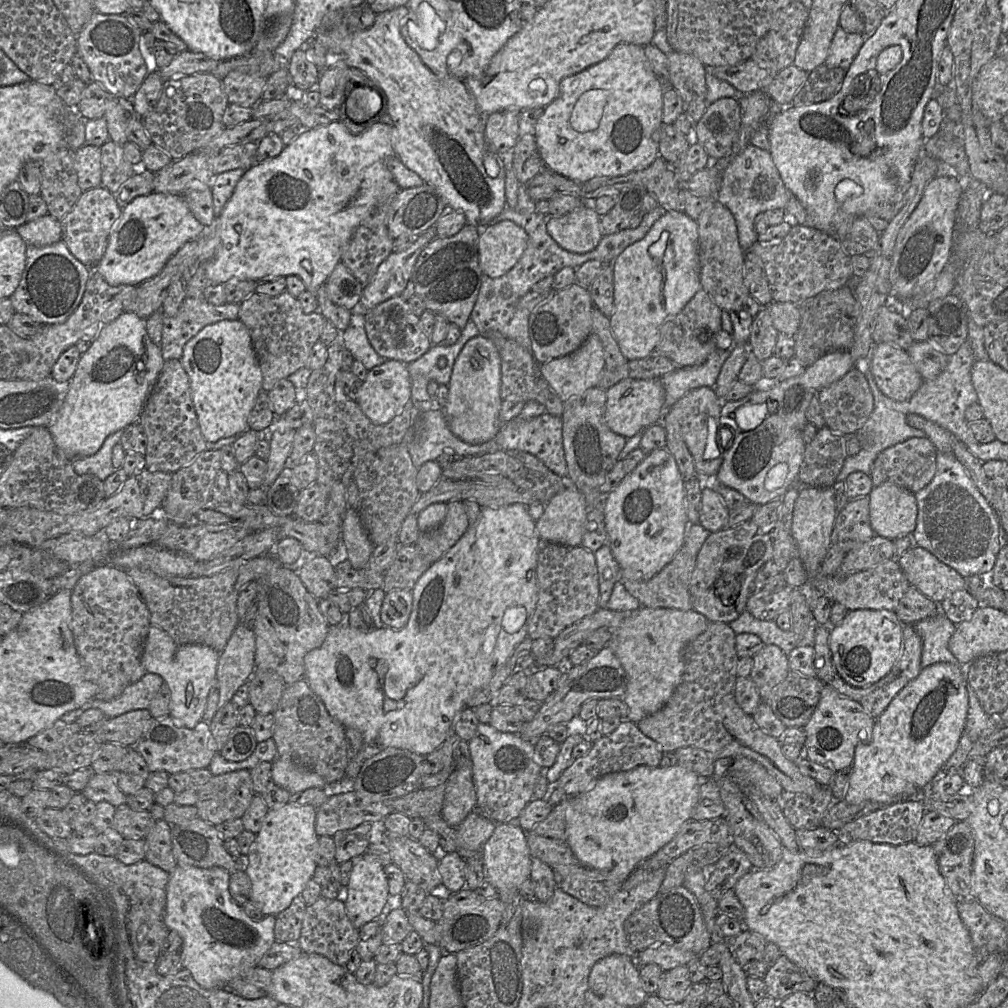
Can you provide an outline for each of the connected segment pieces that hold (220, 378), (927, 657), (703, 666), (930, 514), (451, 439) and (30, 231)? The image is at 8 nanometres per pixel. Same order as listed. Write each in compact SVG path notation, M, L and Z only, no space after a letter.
M238 319L222 320L205 326L183 348L180 359L191 388L194 410L201 433L208 443L241 435L248 427L248 418L262 390L262 372L247 327Z
M938 605L938 611L934 615L912 625L922 639L922 668L939 662L950 663L960 668L962 667L963 677L967 681L968 665L962 665L948 646L957 624L954 624L947 617L941 606Z
M709 622L706 630L700 634L698 637L696 637L694 640L692 640L685 648L684 650L684 663L685 663L685 670L682 677L682 680L680 684L675 689L674 693L672 694L669 701L666 703L666 705L657 713L654 713L643 720L639 721L637 724L638 728L649 738L656 741L660 746L663 752L670 752L670 751L676 751L679 748L686 747L686 746L692 746L697 747L700 749L703 749L707 751L709 755L712 755L712 757L717 759L735 759L740 757L747 757L749 759L752 759L760 764L762 764L767 771L772 774L781 784L784 794L795 794L795 793L814 793L814 791L819 791L821 787L828 787L828 786L822 786L820 785L815 779L812 777L806 776L800 772L798 767L795 765L794 762L788 760L788 758L785 757L784 753L781 749L781 743L777 738L774 738L768 734L766 734L754 721L753 716L746 714L741 707L737 704L735 700L735 685L737 680L737 663L739 661L739 656L736 652L736 645L735 645L735 639L736 639L736 633L734 630L730 627L728 623L723 622Z
M937 452L933 479L914 494L918 514L912 537L920 546L963 577L994 569L1002 547L1002 527L996 511L975 486L952 452Z
M443 409L421 411L416 415L413 425L408 429L402 443L400 444L404 444L406 446L413 464L417 470L419 470L424 463L436 460L440 455L442 455L445 448L453 449L454 454L459 457L483 456L497 451L511 451L503 449L502 444L498 439L501 437L504 429L505 428L501 426L500 431L494 439L483 444L472 445L464 442L452 433L446 421Z
M50 215L26 222L17 227L15 231L21 236L27 245L44 247L62 239L61 222Z

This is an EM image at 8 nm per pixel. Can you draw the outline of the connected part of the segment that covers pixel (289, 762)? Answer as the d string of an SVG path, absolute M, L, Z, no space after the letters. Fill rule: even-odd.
M277 756L272 762L272 780L291 794L327 785L320 775L300 766L290 756Z

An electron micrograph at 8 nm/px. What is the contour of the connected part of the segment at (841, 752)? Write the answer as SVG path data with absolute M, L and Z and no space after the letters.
M825 685L813 715L804 727L806 742L803 755L833 771L846 770L852 766L856 746L870 742L875 721L860 703Z

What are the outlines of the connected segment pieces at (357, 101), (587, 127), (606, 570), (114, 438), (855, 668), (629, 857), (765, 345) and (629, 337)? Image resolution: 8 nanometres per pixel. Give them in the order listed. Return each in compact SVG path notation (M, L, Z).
M360 86L351 91L346 98L346 114L357 124L364 124L381 109L382 99L376 89Z
M592 89L584 92L577 100L570 118L575 131L589 132L599 126L608 93L603 89Z
M608 544L594 552L599 581L598 608L605 608L611 597L613 587L621 580L621 569L614 559Z
M123 429L109 435L94 455L71 460L74 471L78 475L93 474L102 481L107 479L117 471L112 465L112 450L116 444L120 443L122 434Z
M857 609L830 631L830 650L839 675L851 686L868 687L885 677L903 650L904 625L896 613L887 609Z
M679 764L669 767L641 765L630 771L602 777L592 789L568 796L571 803L566 813L566 835L572 852L582 865L608 872L612 880L624 883L644 860L670 842L682 825L692 819L703 779L710 778L700 778Z
M762 307L752 320L748 339L750 353L754 354L761 362L771 357L778 334L767 308Z
M664 211L647 234L629 245L612 263L613 336L628 360L646 358L661 340L663 326L672 320L701 289L698 223L684 212Z

